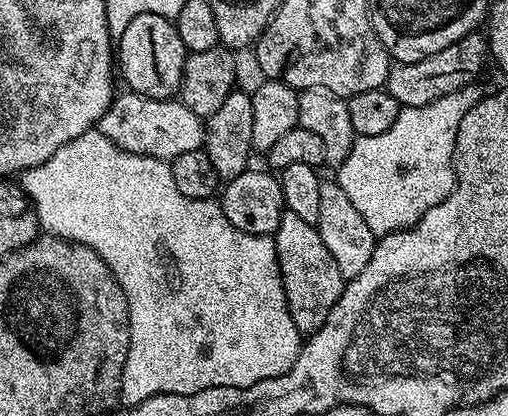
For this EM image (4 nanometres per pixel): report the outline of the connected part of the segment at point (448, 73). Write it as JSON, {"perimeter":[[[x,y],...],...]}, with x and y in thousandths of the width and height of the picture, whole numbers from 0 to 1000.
{"perimeter":[[[933,77],[911,87],[896,106],[880,106],[880,115],[872,115],[872,125],[856,125],[833,144],[780,151],[768,166],[754,212],[770,231],[778,231],[778,240],[793,260],[844,250],[872,231],[913,216],[937,190],[931,185],[953,163],[955,139],[959,149],[963,137],[963,103],[957,84]]]}

